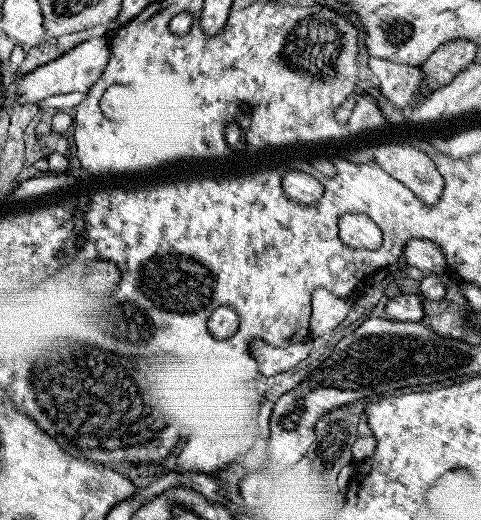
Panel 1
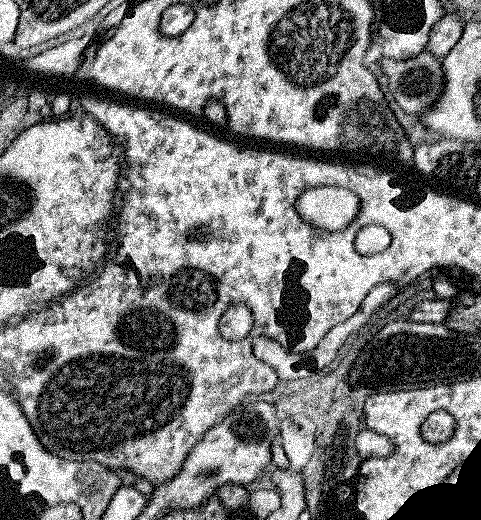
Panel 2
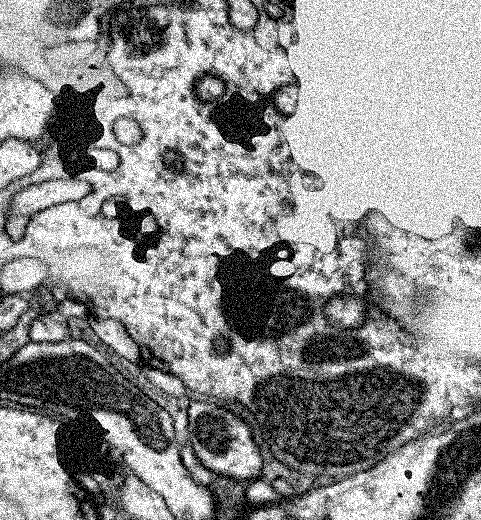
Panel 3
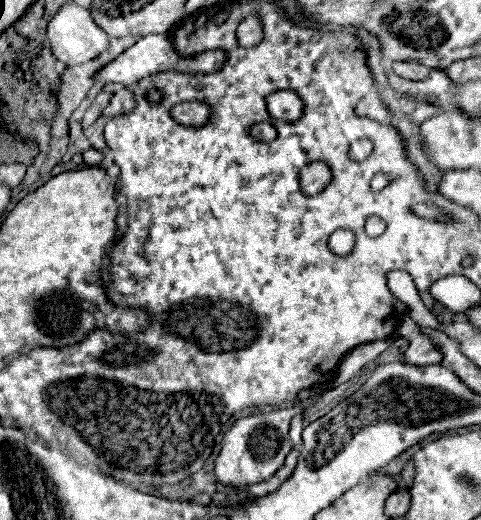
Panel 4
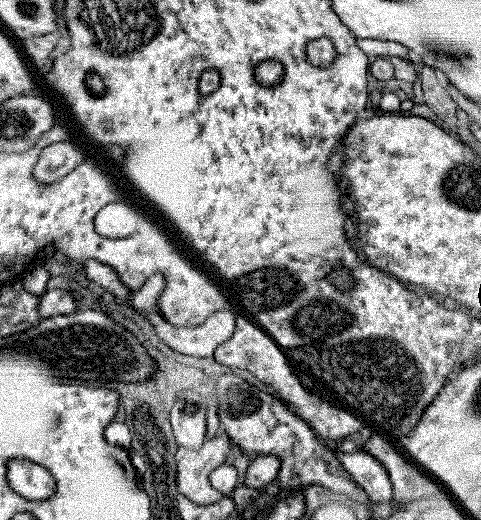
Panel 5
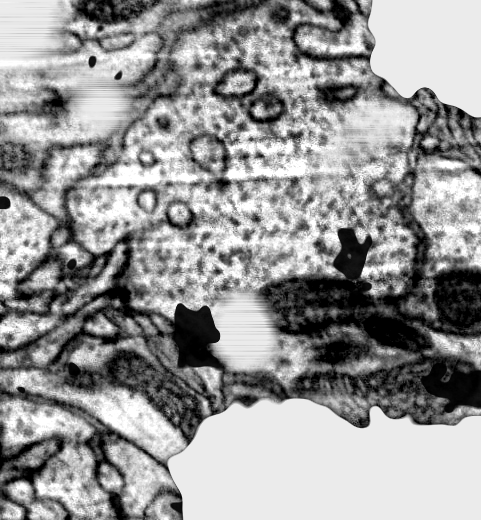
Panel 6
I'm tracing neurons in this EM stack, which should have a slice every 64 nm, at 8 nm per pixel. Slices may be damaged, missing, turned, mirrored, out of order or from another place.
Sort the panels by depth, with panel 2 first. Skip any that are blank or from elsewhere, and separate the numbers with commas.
2, 5, 1, 3, 4, 6

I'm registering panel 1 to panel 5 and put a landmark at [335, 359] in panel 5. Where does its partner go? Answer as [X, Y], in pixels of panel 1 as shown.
[121, 369]

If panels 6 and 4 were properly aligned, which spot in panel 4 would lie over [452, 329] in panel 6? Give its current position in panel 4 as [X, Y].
[63, 343]

